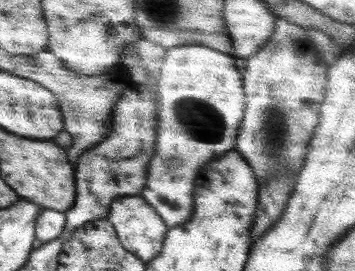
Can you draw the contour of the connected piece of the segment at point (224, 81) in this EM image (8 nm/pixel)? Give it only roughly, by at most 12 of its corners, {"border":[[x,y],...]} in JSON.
{"border":[[167,49],[142,197],[169,227],[244,117],[232,54]]}

